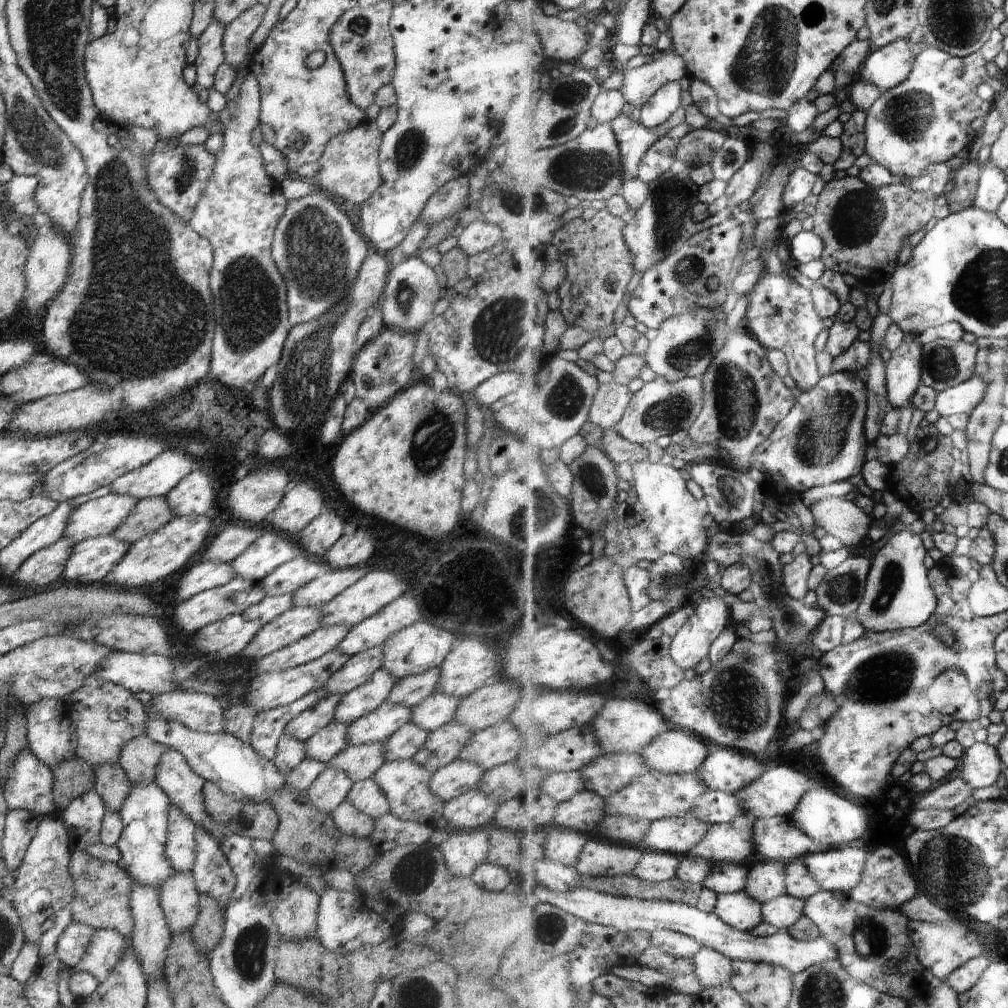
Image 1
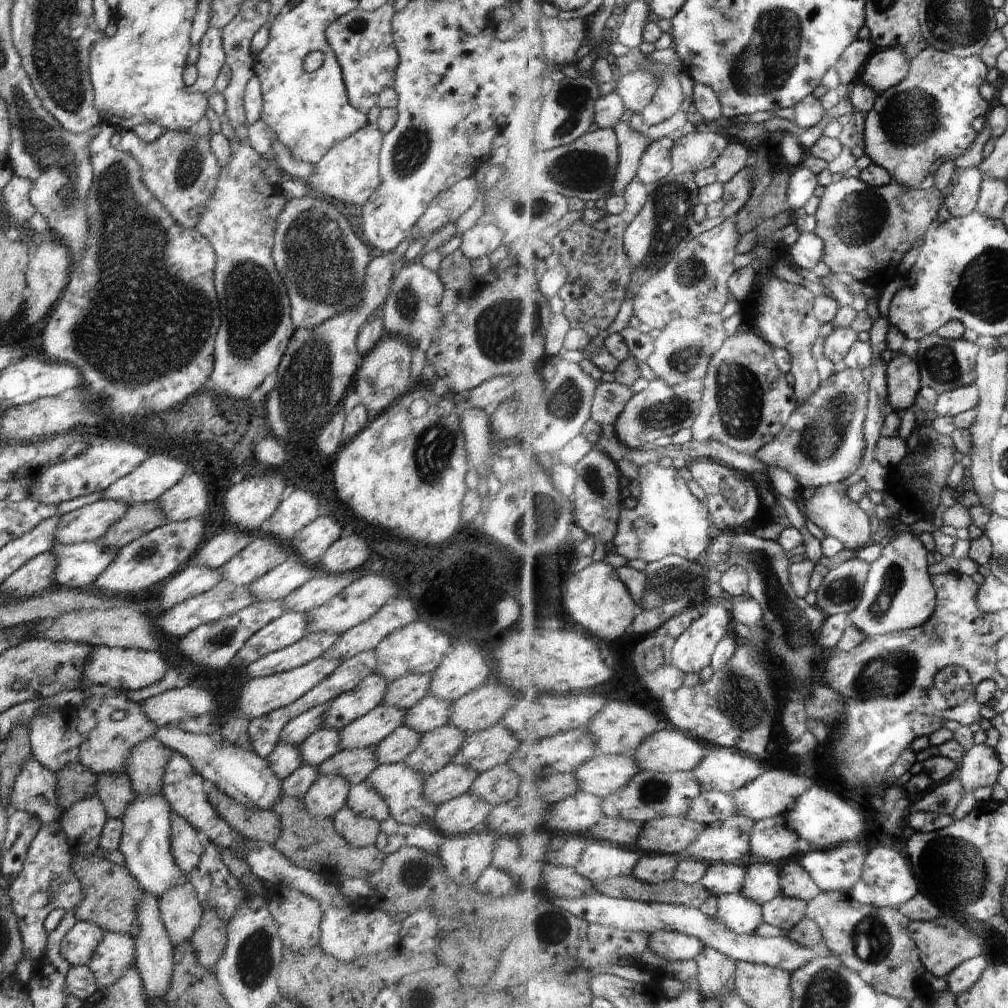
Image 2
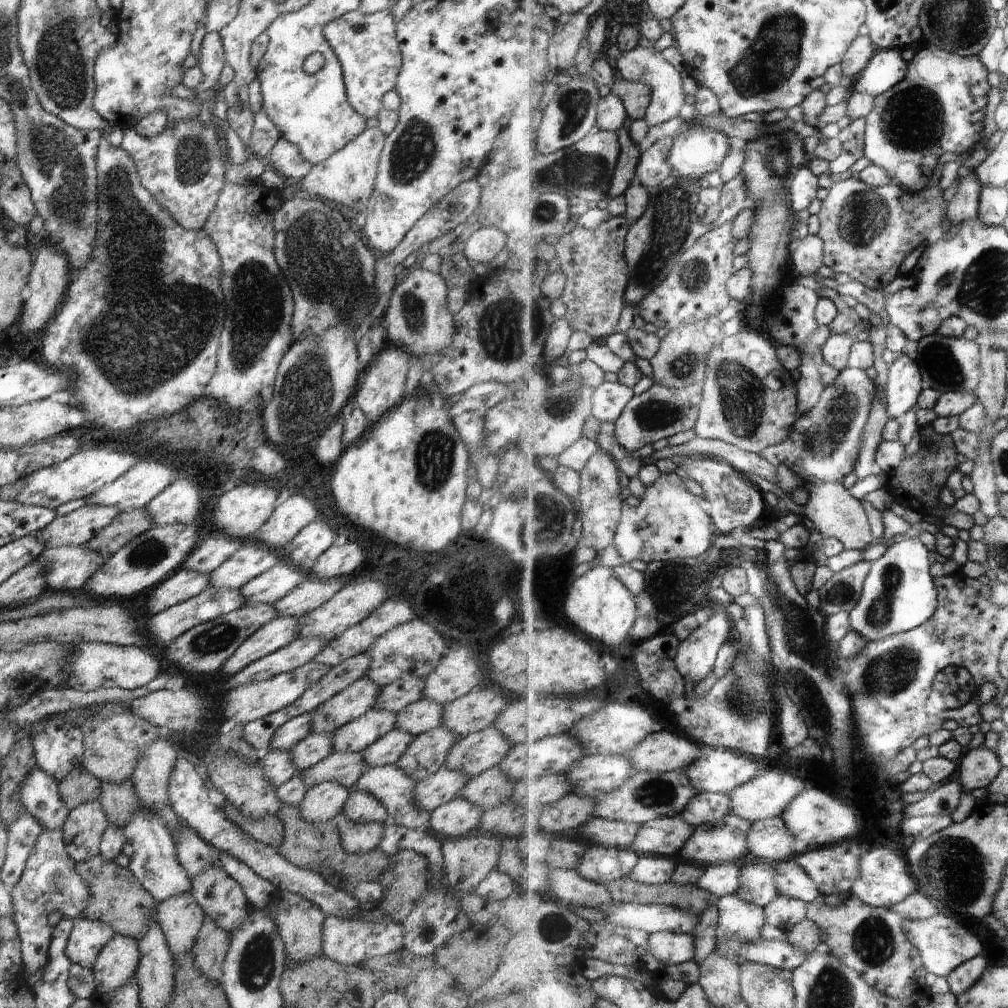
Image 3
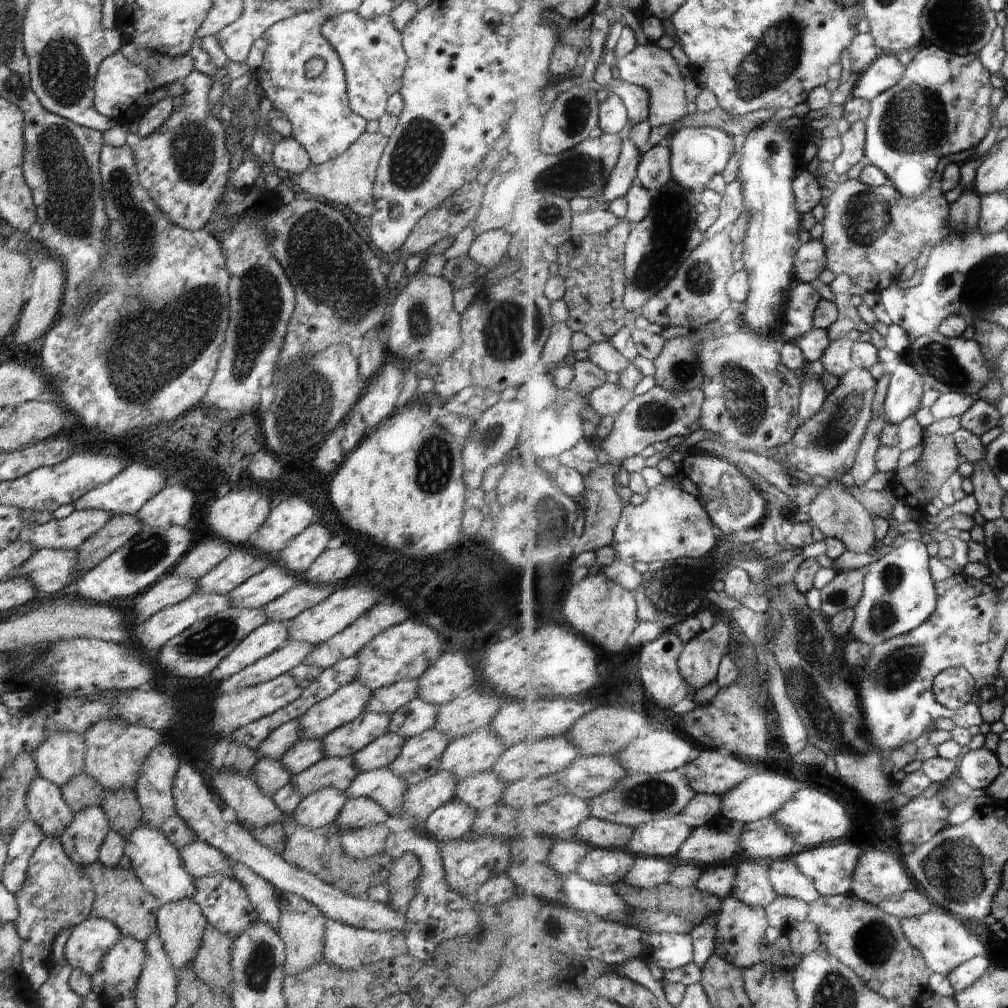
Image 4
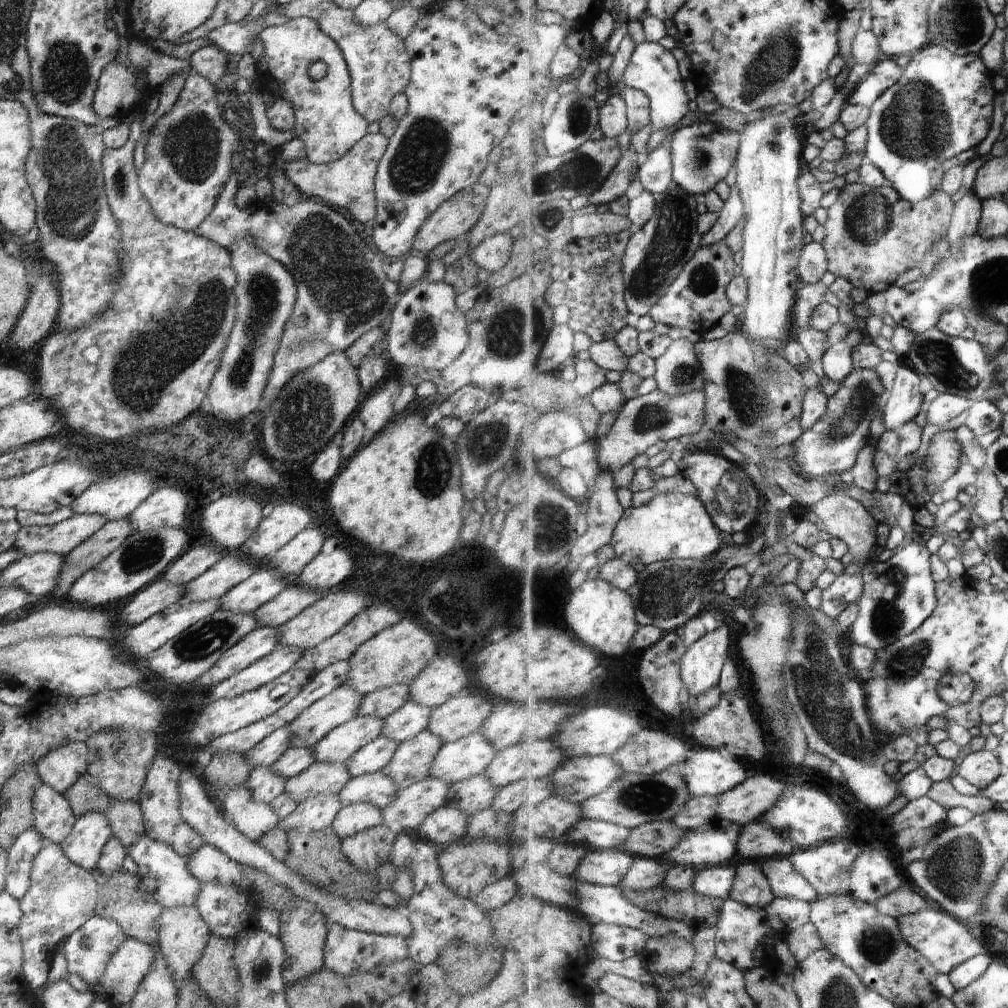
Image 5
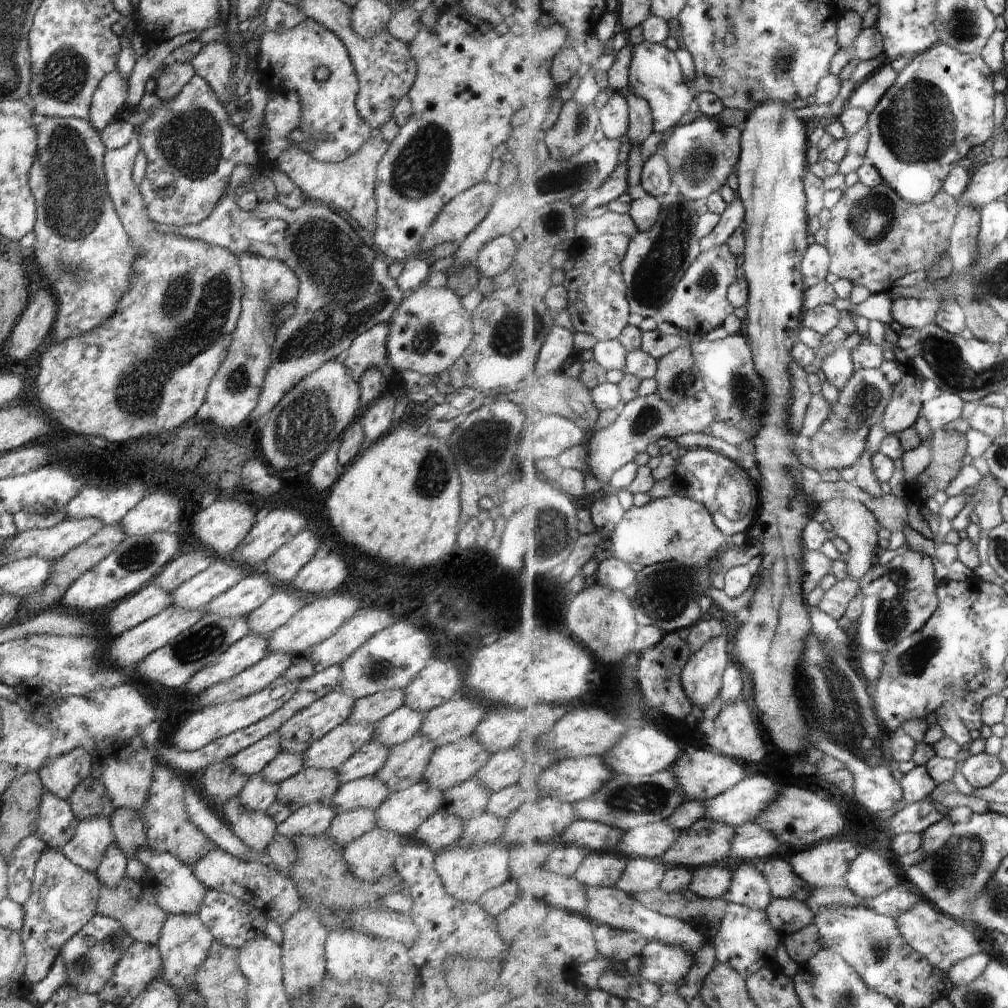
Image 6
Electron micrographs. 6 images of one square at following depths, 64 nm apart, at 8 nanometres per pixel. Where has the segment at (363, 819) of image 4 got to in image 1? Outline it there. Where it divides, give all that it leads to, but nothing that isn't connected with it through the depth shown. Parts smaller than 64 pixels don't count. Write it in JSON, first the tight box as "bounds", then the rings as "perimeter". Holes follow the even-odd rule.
{"bounds":[346,778,389,821],"perimeter":[[[372,778],[354,783],[346,800],[375,821],[389,813],[387,798]]]}

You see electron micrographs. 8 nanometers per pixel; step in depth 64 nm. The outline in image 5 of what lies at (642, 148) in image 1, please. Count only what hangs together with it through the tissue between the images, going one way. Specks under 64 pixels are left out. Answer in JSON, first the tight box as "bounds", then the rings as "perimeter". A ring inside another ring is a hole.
{"bounds":[592,149,642,206],"perimeter":[[[631,149],[627,150],[620,164],[609,176],[610,182],[606,182],[606,186],[598,190],[598,194],[592,196],[592,204],[598,204],[598,206],[612,204],[624,195],[631,194],[630,186],[634,182],[634,172],[636,172],[638,162],[642,162],[642,157]]]}

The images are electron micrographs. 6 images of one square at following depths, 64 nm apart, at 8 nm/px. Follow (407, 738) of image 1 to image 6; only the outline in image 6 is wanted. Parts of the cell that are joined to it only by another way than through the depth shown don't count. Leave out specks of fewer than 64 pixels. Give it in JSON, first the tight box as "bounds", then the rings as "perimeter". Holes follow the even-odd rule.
{"bounds":[336,740,389,783],"perimeter":[[[372,740],[363,744],[336,770],[339,782],[347,783],[360,777],[374,776],[385,765],[389,748]]]}

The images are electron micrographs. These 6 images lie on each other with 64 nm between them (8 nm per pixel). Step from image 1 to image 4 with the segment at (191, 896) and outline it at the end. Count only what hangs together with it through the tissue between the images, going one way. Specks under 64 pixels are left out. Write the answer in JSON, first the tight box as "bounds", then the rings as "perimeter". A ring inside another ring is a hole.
{"bounds":[157,899,207,978],"perimeter":[[[190,899],[168,903],[158,909],[157,931],[159,932],[164,950],[170,957],[170,962],[172,963],[177,978],[178,973],[180,973],[186,965],[191,964],[198,954],[206,925],[207,920],[201,913],[200,907]]]}

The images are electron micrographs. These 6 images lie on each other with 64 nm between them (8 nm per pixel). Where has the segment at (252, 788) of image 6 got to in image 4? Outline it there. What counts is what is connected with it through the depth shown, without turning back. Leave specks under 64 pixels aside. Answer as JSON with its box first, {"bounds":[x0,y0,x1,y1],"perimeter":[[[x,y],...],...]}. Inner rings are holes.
{"bounds":[251,759,291,798],"perimeter":[[[260,759],[251,770],[254,782],[261,791],[270,798],[285,787],[291,779],[291,774],[281,765],[280,759]]]}

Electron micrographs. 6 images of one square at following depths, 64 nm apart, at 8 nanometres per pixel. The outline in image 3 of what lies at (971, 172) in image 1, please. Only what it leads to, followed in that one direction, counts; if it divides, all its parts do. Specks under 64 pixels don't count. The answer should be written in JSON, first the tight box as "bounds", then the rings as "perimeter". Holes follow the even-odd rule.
{"bounds":[949,172,983,224],"perimeter":[[[975,172],[958,182],[960,188],[956,196],[949,202],[950,216],[956,224],[977,221],[980,216],[983,182],[978,180]]]}

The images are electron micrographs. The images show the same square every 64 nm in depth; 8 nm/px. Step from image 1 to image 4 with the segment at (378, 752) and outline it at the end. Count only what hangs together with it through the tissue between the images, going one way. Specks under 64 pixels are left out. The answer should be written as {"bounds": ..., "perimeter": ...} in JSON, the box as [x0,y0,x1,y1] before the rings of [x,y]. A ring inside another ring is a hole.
{"bounds":[290,757,360,798],"perimeter":[[[322,757],[305,771],[292,775],[290,784],[304,798],[322,787],[334,787],[344,791],[360,774],[350,757]]]}

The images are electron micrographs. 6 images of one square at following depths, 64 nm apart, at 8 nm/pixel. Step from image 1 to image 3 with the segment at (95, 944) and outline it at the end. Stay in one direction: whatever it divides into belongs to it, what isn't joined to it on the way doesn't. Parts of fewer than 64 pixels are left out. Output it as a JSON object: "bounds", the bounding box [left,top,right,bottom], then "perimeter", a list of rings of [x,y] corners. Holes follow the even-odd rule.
{"bounds":[92,935,141,996],"perimeter":[[[116,935],[98,954],[92,968],[95,996],[111,995],[124,986],[137,971],[141,954],[133,938]]]}

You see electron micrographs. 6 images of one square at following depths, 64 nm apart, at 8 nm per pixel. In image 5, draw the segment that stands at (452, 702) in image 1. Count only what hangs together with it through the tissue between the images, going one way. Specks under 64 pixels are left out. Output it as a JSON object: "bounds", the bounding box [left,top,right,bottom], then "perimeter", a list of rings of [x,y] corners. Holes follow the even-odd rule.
{"bounds":[380,701,433,743],"perimeter":[[[406,701],[398,710],[383,719],[380,735],[404,743],[427,728],[433,709],[420,706],[414,701]]]}

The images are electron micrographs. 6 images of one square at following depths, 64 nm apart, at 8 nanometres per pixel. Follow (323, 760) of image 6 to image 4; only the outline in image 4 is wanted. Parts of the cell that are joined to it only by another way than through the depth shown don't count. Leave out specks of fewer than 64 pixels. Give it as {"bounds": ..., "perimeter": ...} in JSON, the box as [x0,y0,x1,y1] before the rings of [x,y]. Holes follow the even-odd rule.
{"bounds":[321,711,391,757],"perimeter":[[[364,711],[352,722],[334,729],[321,739],[324,757],[351,757],[387,732],[391,715]]]}

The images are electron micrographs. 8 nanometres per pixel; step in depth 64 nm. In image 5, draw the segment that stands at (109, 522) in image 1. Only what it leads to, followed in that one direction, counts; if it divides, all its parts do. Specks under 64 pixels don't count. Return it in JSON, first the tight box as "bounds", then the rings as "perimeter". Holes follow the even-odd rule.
{"bounds":[12,513,107,556],"perimeter":[[[74,513],[71,517],[53,525],[23,526],[20,527],[12,548],[19,550],[22,555],[52,553],[66,556],[73,548],[100,530],[106,522],[107,518],[97,514]]]}

